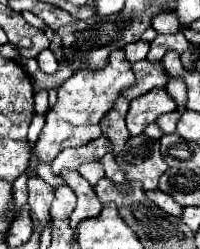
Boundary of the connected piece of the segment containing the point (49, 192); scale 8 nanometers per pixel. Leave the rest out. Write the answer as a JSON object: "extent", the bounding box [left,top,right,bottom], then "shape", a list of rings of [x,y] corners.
{"extent":[29,177,55,231],"shape":[[[29,177],[29,205],[31,205],[31,217],[35,231],[41,231],[43,225],[49,221],[49,209],[53,203],[55,189],[47,185],[41,177]]]}

